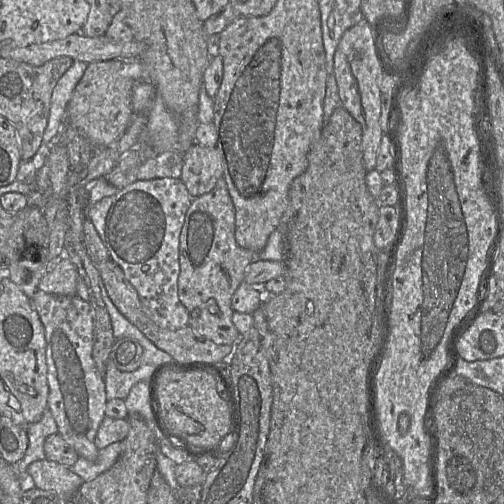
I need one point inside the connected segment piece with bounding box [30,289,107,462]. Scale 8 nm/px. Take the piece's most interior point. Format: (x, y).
(77, 400)

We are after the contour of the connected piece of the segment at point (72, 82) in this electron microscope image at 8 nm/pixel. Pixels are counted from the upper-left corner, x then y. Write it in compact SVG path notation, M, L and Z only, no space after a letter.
M73 61L69 69L60 77L55 85L51 95L47 126L43 134L42 144L37 152L47 151L46 147L50 147L59 137L61 129L65 124L69 101L87 65L87 63L82 61Z

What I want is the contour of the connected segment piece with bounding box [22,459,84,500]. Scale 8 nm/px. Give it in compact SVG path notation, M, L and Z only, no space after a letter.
M47 459L31 463L27 474L22 477L26 483L41 490L54 492L64 500L72 497L84 483L70 468Z

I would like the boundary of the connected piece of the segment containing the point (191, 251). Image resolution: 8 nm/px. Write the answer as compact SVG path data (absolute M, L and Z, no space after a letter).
M221 177L210 192L192 199L180 233L178 296L189 312L189 326L196 333L217 345L236 344L241 335L232 322L234 311L231 300L244 281L247 268L256 259L257 255L253 251L241 248L236 243L235 208L225 179Z

